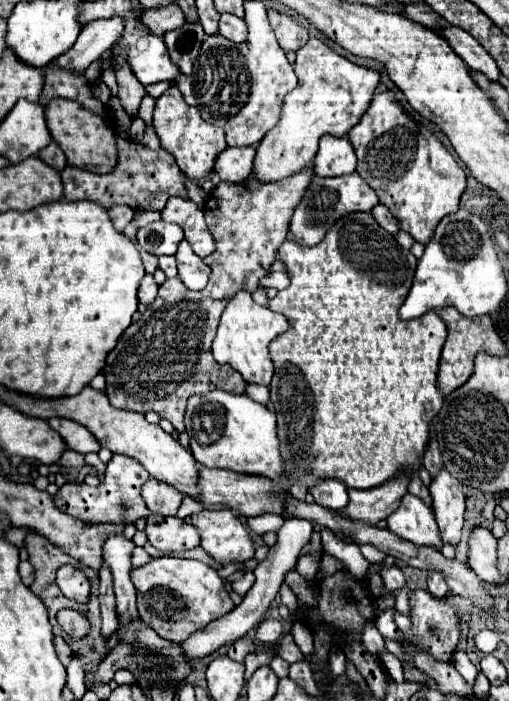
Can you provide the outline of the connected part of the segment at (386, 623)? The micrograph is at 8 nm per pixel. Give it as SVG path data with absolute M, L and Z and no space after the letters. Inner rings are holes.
M392 609L384 611L384 613L376 619L376 627L378 627L378 631L380 631L384 637L390 637L390 639L398 639L398 635L400 635L400 631L398 631L394 619L392 619Z

